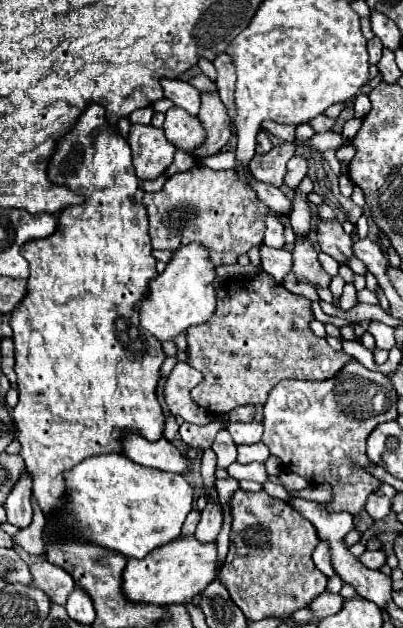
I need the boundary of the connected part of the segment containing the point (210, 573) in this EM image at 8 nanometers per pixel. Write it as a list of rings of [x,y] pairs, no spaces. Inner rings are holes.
[[[184,536],[176,538],[174,542],[168,542],[166,546],[160,546],[158,550],[152,550],[142,560],[128,558],[122,590],[126,598],[132,602],[158,604],[158,606],[186,604],[192,602],[196,594],[200,594],[210,582],[218,578],[218,570],[220,570],[220,558],[216,542],[202,544],[194,536]]]

